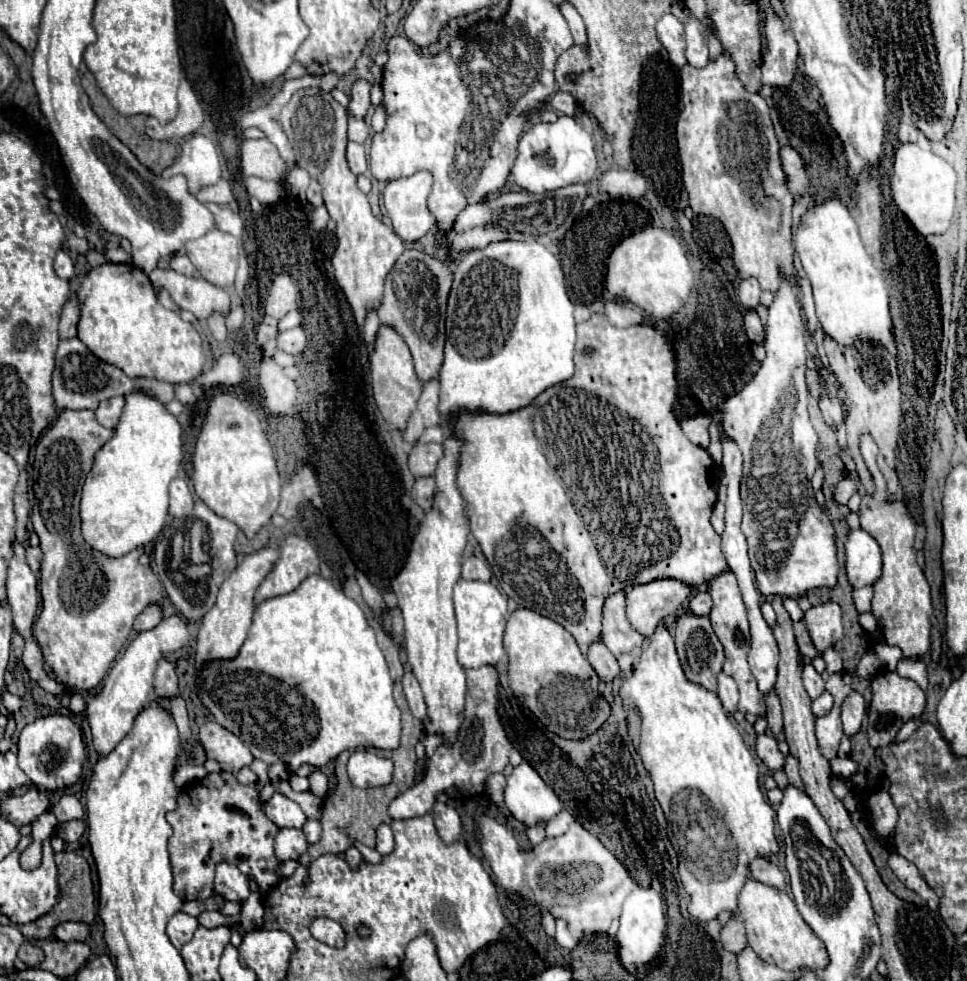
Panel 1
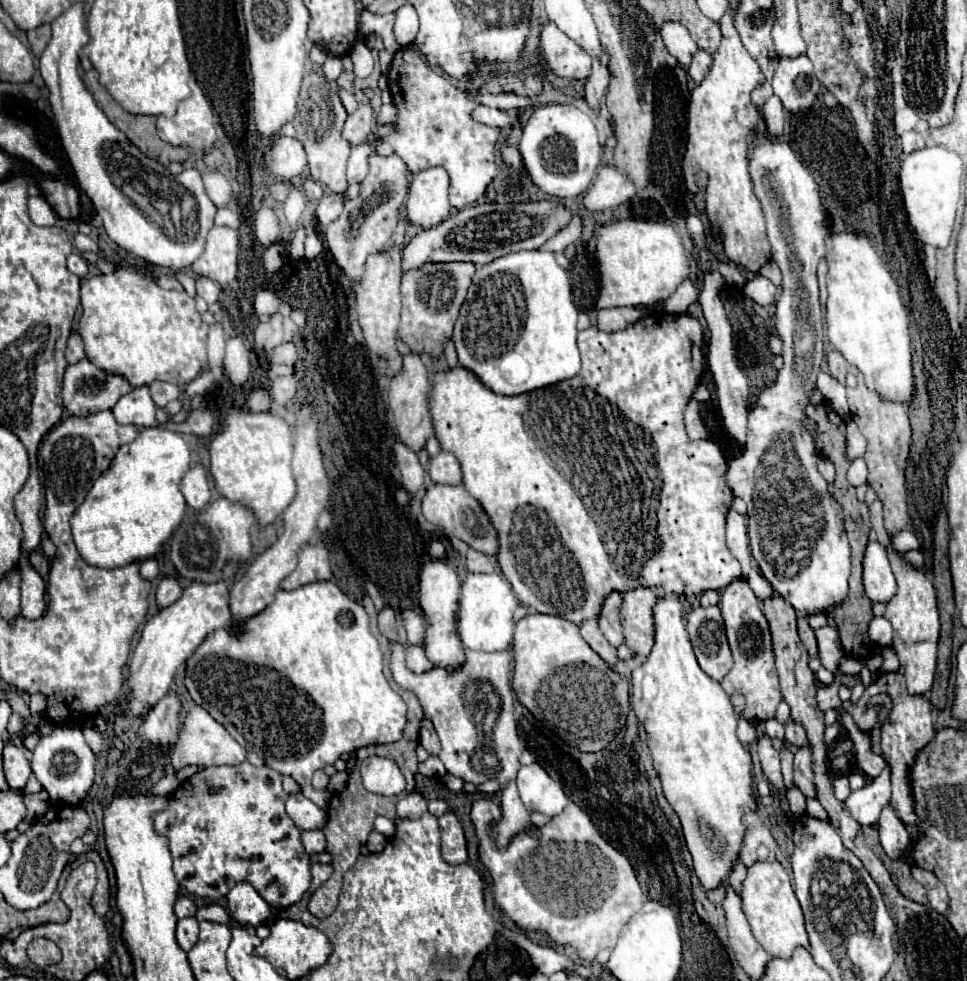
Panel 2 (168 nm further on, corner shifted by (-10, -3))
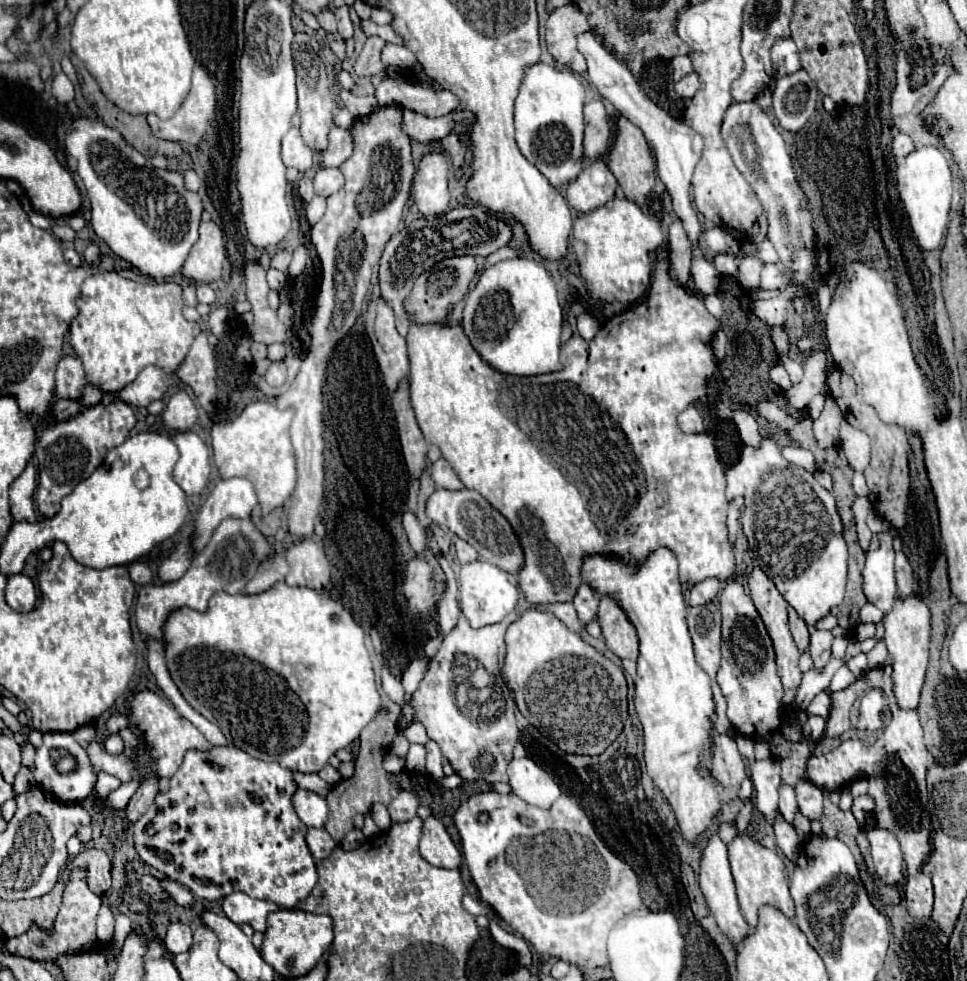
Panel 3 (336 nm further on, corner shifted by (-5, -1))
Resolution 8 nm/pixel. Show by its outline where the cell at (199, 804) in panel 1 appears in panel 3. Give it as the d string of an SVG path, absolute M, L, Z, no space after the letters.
M212 746L210 750L188 750L186 756L184 756L184 762L178 768L178 772L170 778L170 790L166 794L158 794L156 800L154 800L154 804L148 808L148 812L134 824L134 832L132 832L134 848L136 848L138 856L146 864L154 866L156 870L160 870L162 874L166 874L168 878L172 878L172 880L188 886L190 892L196 894L198 898L218 900L218 898L224 898L224 896L240 890L240 892L250 894L252 898L272 900L280 908L294 908L300 900L308 898L308 894L312 892L312 888L318 882L314 858L312 858L312 854L308 850L308 844L304 840L308 828L298 818L298 814L294 812L294 806L292 806L292 798L294 798L296 790L298 790L298 786L296 786L296 782L292 778L292 770L282 768L278 762L264 762L264 760L252 758L250 754L246 754L244 750L240 750L236 746Z

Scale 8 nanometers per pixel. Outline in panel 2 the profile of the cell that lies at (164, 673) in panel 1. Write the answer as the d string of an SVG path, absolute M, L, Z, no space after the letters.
M169 690L145 716L139 728L141 740L157 746L169 746L177 740L181 728L181 698L175 690Z

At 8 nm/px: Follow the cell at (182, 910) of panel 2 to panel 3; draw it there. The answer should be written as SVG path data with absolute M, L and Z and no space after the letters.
M144 874L144 876L140 878L140 884L142 884L142 890L146 890L154 900L158 900L158 902L166 900L166 890L160 886L160 882L158 882L154 876Z

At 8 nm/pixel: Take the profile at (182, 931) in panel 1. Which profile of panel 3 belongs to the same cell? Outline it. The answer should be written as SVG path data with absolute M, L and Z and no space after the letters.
M180 922L170 924L166 938L164 938L164 944L172 954L186 952L192 946L192 928L188 924L180 924Z

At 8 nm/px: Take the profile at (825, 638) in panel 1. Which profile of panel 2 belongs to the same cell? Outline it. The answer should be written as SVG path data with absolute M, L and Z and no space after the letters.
M821 626L815 630L817 642L819 642L819 658L823 668L829 672L835 672L839 666L839 660L843 658L843 646L839 640L839 632L833 626Z

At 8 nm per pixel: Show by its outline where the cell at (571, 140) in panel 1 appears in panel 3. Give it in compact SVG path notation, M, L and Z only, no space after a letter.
M536 62L524 70L524 80L514 102L516 144L526 160L532 162L552 186L564 186L566 182L572 182L582 170L584 102L586 88L578 74L574 74L570 68Z

